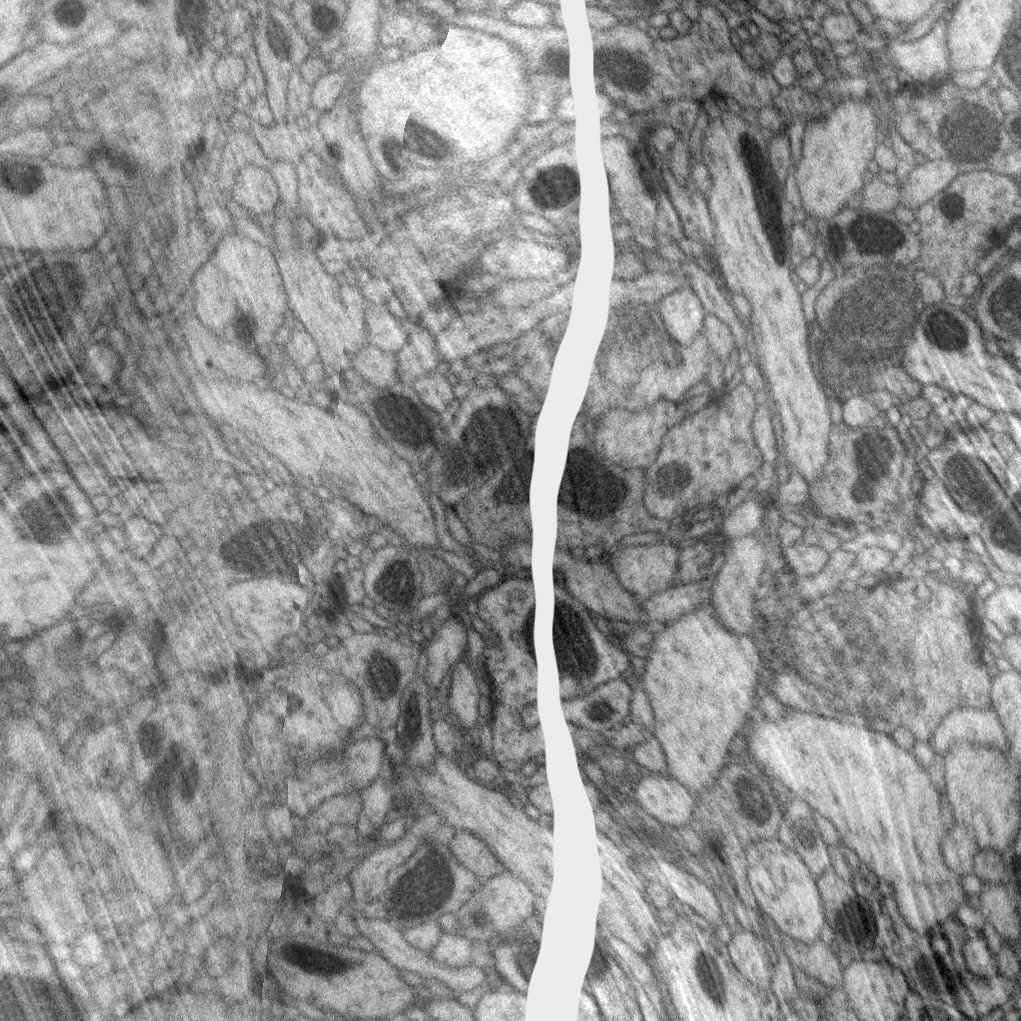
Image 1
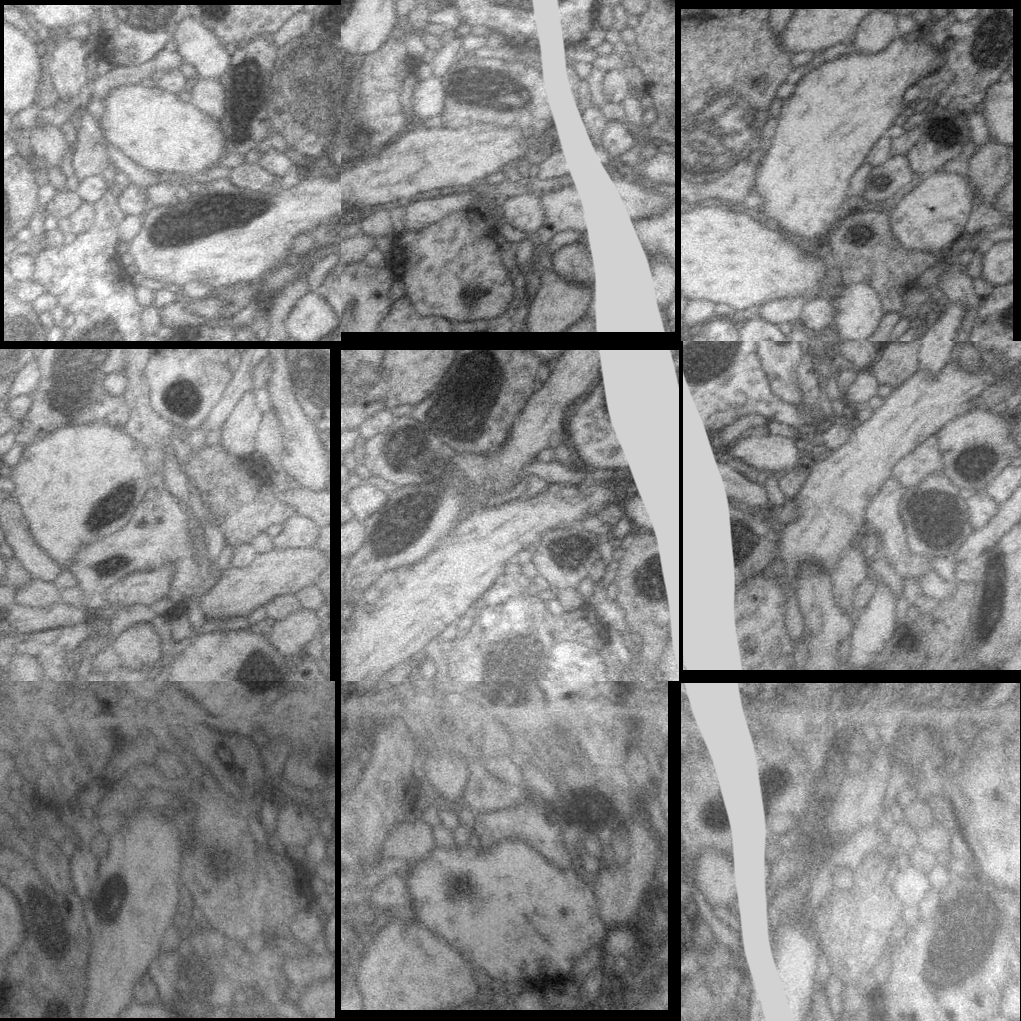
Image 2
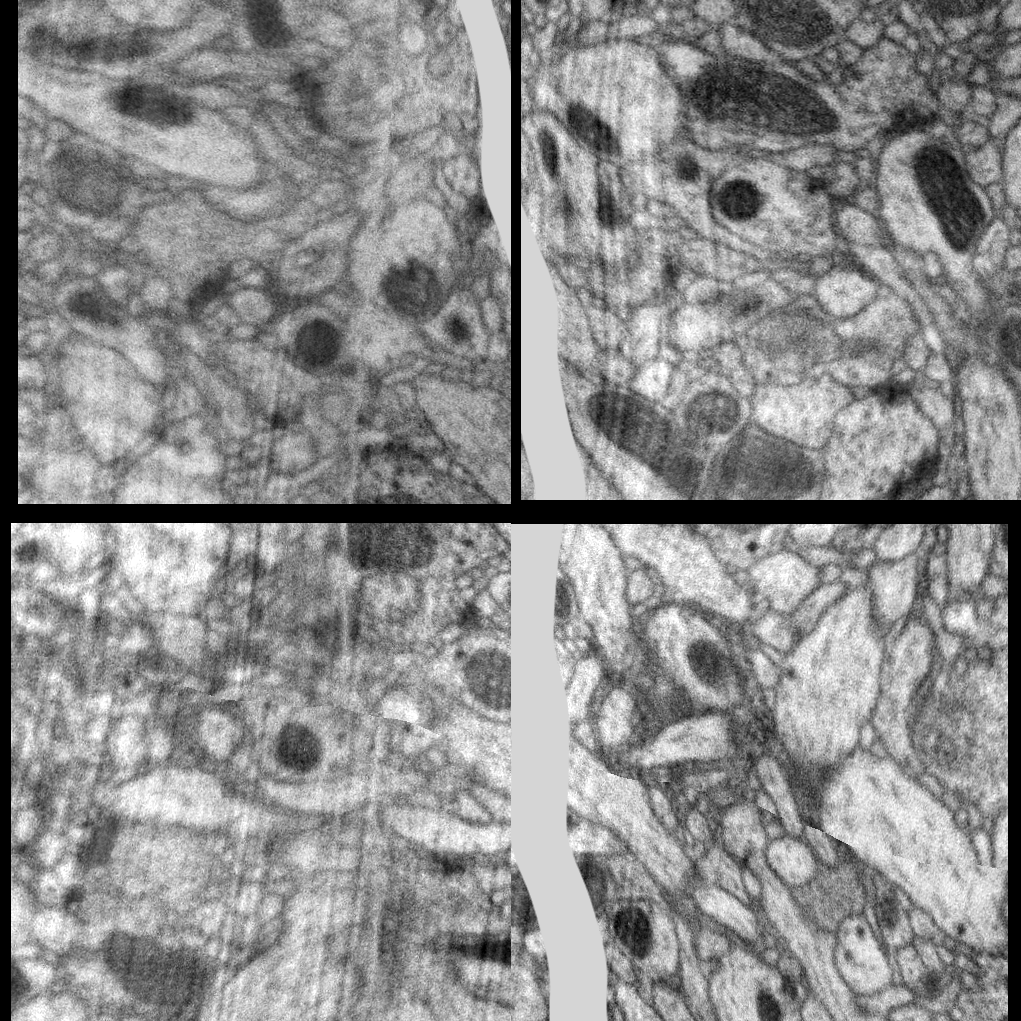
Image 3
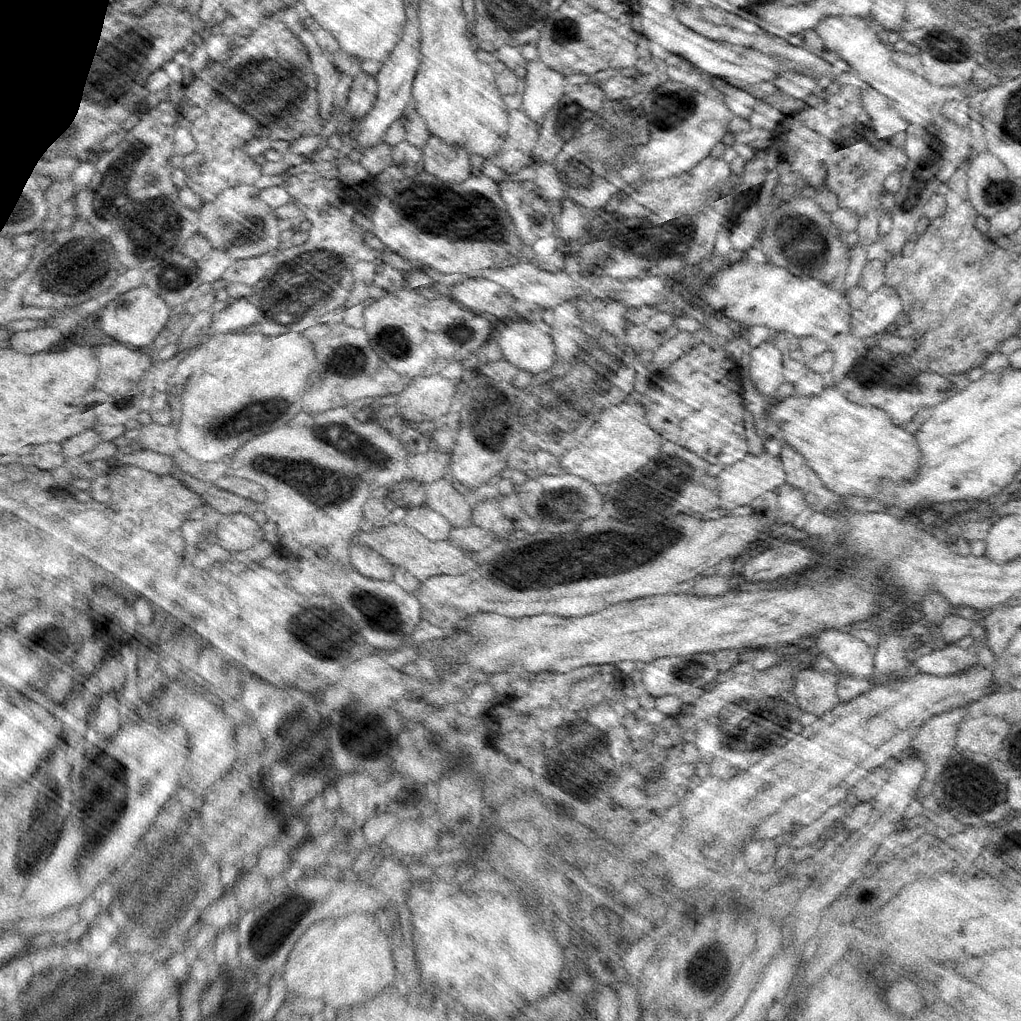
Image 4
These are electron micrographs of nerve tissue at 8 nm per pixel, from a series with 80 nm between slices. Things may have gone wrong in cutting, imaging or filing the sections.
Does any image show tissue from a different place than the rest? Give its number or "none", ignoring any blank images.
none

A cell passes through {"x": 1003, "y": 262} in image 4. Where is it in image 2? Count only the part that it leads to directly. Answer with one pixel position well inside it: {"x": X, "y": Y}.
{"x": 706, "y": 80}

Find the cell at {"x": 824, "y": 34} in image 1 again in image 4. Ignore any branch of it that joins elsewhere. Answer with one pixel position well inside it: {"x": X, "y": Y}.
{"x": 364, "y": 90}

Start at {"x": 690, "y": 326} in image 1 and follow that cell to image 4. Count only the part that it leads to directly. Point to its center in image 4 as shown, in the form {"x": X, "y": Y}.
{"x": 528, "y": 346}

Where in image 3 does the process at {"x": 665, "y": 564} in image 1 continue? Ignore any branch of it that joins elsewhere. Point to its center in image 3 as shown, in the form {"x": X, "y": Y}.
{"x": 779, "y": 576}

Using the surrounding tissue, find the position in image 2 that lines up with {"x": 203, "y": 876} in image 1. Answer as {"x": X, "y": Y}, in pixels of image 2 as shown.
{"x": 858, "y": 756}

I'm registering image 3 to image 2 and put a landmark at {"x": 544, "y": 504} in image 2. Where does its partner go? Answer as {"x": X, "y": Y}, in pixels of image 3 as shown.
{"x": 610, "y": 576}

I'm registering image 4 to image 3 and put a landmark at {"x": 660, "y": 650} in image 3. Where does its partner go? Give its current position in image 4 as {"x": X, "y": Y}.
{"x": 787, "y": 584}

